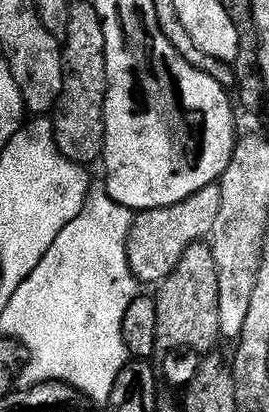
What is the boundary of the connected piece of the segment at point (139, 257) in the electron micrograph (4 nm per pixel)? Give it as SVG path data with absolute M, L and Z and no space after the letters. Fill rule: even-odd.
M215 184L188 196L188 200L180 204L144 210L133 219L127 238L127 262L139 283L165 282L176 264L180 264L180 256L184 256L190 246L197 246L209 239L216 224L216 216L220 216L221 195L221 185Z

